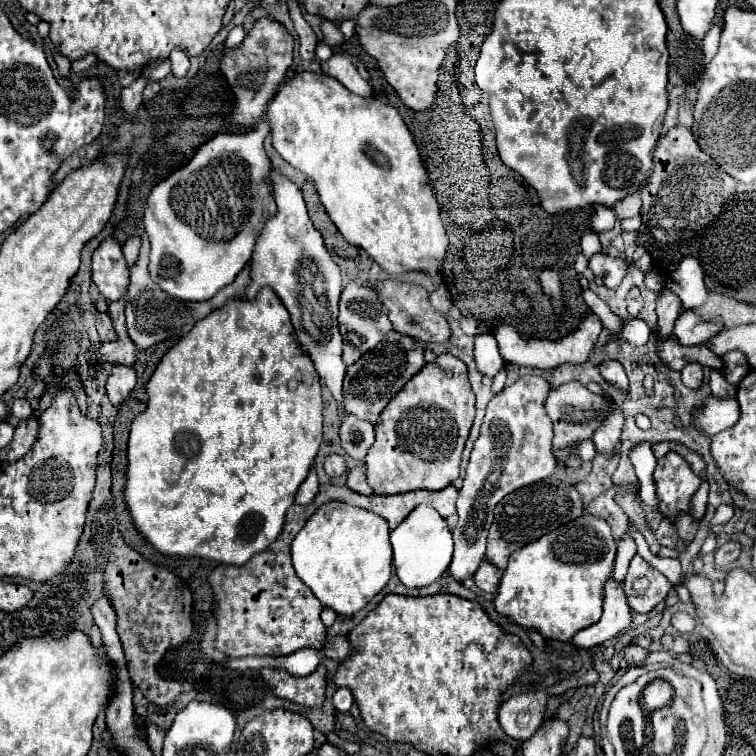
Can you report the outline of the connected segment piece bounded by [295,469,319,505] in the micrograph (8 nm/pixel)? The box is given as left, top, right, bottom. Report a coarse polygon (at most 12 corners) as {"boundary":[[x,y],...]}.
{"boundary":[[315,469],[297,491],[295,503],[311,503],[317,495],[319,481]]}

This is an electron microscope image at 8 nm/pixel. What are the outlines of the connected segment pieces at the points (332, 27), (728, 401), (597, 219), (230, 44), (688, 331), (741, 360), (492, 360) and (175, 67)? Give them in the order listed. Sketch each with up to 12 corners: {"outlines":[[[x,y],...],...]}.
{"outlines":[[[323,19],[323,43],[329,47],[343,45],[341,29],[333,21]],[[709,395],[691,411],[691,429],[713,437],[739,419],[735,397]],[[595,207],[591,227],[597,233],[615,223],[613,209]],[[243,27],[229,31],[225,39],[227,49],[235,49],[245,39]],[[693,311],[675,321],[673,333],[681,345],[705,343],[723,328],[703,321]],[[729,351],[721,357],[727,383],[739,385],[749,365],[741,351]],[[491,333],[475,335],[477,371],[495,377],[503,369]],[[179,49],[171,51],[171,75],[185,77],[189,57]]]}

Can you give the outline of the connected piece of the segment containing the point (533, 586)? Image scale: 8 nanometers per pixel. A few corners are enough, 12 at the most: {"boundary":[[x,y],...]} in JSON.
{"boundary":[[579,517],[511,555],[495,609],[545,639],[599,621],[617,545]]}

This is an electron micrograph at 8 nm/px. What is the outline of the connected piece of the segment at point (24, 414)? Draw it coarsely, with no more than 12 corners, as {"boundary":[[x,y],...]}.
{"boundary":[[15,399],[11,415],[27,421],[33,413],[27,399]]}

